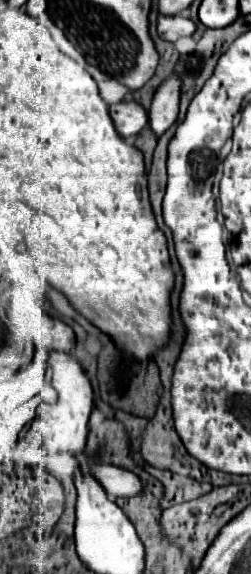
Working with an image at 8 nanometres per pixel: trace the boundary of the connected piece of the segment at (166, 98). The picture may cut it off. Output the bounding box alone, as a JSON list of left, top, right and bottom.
[150,76,180,136]

